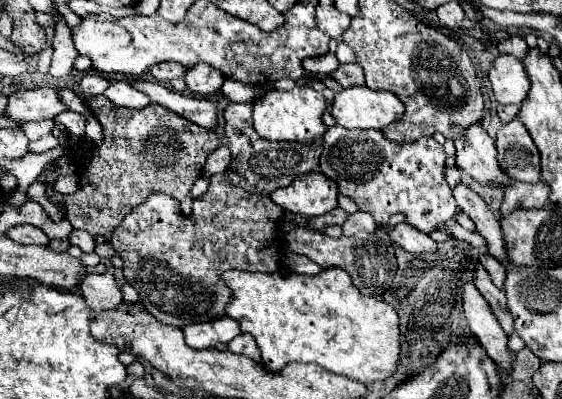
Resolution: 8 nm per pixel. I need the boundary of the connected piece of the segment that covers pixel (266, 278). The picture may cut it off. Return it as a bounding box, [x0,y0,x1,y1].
[223,267,399,383]

